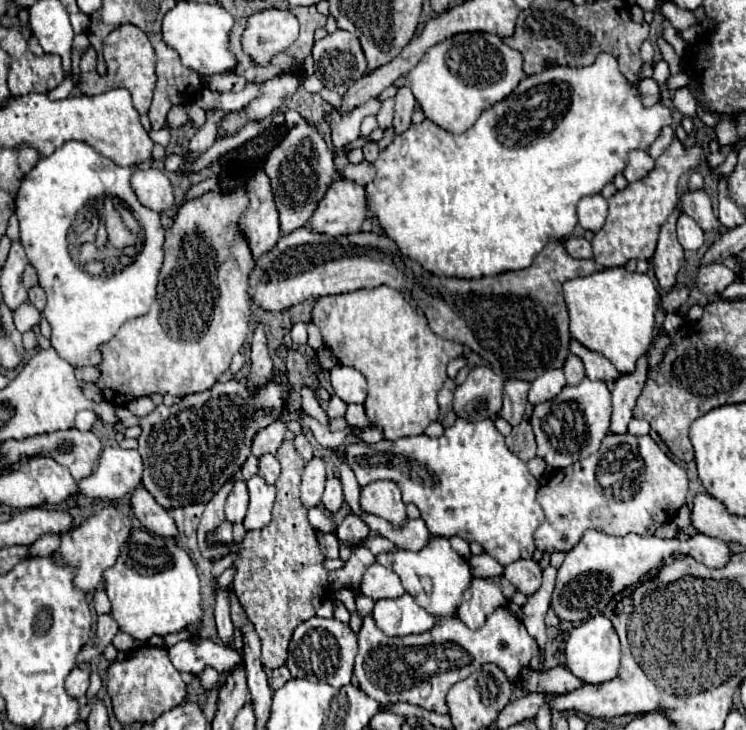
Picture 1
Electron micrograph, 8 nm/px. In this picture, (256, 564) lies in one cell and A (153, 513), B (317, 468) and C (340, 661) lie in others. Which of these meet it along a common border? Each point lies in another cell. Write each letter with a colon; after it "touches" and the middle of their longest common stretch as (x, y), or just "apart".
A: apart
B: touches (299, 489)
C: touches (292, 635)

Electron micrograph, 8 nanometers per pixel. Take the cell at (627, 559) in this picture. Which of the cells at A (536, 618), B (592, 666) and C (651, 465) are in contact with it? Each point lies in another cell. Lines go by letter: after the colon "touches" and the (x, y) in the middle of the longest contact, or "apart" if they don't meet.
A: touches (553, 588)
B: touches (588, 619)
C: touches (607, 535)

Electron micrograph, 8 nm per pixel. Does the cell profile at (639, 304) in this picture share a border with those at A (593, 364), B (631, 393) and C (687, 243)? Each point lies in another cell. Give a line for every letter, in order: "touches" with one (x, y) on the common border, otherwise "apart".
A: touches (599, 353)
B: touches (635, 366)
C: apart

